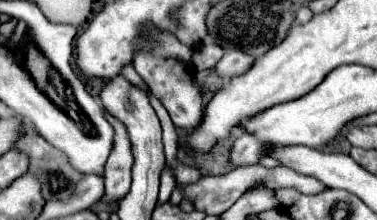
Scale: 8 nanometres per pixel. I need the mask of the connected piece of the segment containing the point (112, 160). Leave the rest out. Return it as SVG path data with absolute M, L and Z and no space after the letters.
M104 110L104 118L108 118L108 122L114 128L114 146L112 146L108 162L104 164L106 194L102 200L116 204L130 190L130 180L132 180L130 170L134 164L134 156L132 156L132 144L128 140L126 126L118 118L110 116L106 110Z

